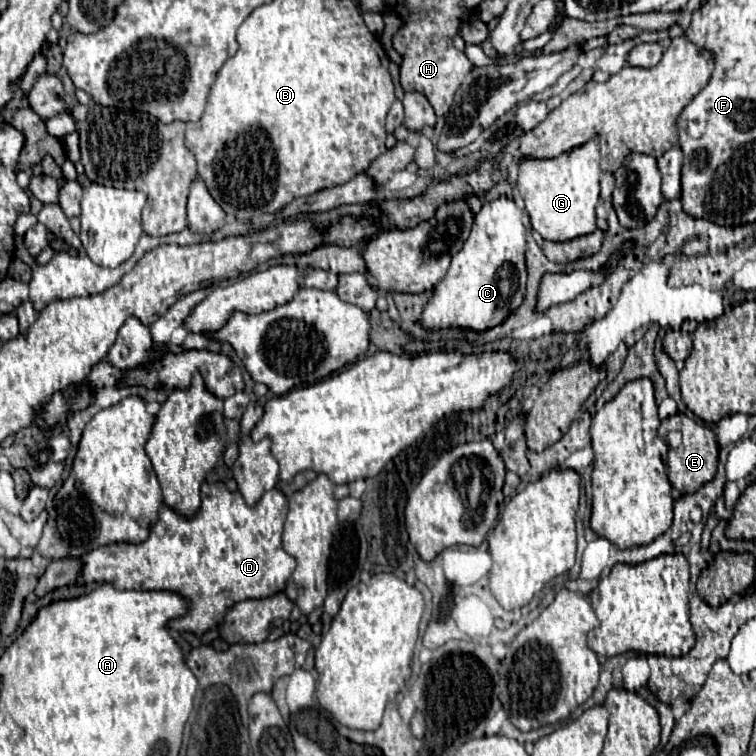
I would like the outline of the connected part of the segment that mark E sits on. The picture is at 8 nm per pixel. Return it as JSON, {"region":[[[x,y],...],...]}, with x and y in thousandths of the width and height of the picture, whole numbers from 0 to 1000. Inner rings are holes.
{"region":[[[894,546],[889,552],[881,552],[870,567],[870,575],[881,581],[884,570],[899,570],[902,573],[902,589],[897,594],[884,597],[884,634],[899,652],[918,652],[918,647],[926,647],[934,642],[934,636],[942,636],[947,626],[950,612],[950,583],[942,567],[937,567],[929,560],[921,560],[918,554],[907,552],[905,546]]]}

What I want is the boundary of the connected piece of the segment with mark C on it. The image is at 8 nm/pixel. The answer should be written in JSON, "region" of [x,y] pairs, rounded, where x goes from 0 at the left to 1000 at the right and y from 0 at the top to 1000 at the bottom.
{"region":[[[659,261],[648,269],[640,269],[635,282],[627,287],[624,308],[614,327],[598,340],[590,366],[574,380],[571,396],[558,411],[558,430],[566,435],[585,435],[585,433],[614,433],[640,438],[664,427],[693,396],[696,382],[696,298],[690,276],[675,261]]]}

